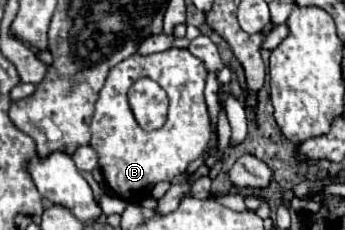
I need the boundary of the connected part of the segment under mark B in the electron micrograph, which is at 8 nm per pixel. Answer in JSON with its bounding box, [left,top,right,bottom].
[90,48,210,204]

